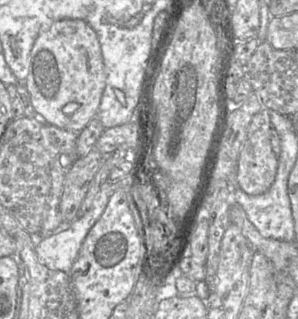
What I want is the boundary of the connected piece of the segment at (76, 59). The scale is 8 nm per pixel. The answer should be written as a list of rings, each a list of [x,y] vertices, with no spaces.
[[[82,19],[56,21],[36,38],[25,85],[37,115],[60,129],[79,133],[95,118],[106,85],[101,45],[95,30]]]

